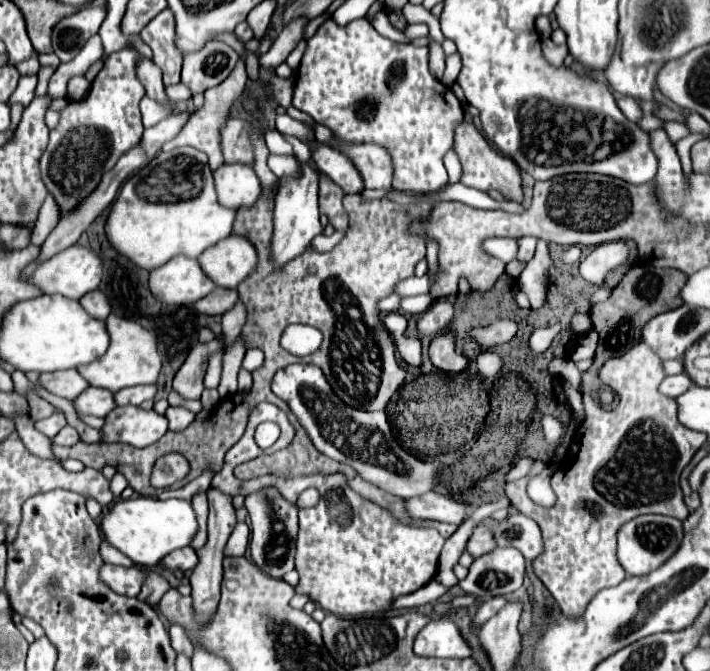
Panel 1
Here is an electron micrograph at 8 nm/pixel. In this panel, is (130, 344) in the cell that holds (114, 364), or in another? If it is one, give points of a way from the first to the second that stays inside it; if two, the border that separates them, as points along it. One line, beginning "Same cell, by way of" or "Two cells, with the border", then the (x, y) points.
Same cell, by way of (116, 364)

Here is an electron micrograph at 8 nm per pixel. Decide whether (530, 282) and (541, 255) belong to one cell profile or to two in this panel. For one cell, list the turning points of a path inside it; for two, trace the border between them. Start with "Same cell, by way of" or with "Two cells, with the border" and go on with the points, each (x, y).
Same cell, by way of (535, 269)

